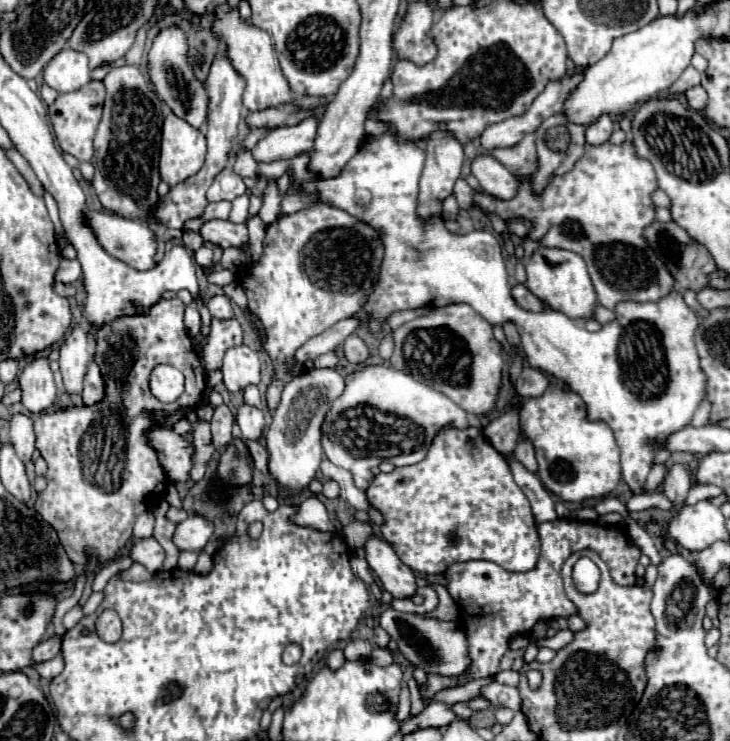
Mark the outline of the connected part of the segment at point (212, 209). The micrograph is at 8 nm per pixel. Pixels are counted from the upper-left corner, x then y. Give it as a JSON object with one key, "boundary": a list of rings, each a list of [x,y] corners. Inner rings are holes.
{"boundary":[[[229,201],[211,203],[211,205],[207,205],[207,217],[203,217],[203,221],[209,221],[211,217],[215,217],[215,219],[227,219],[229,211],[231,211],[231,203]]]}

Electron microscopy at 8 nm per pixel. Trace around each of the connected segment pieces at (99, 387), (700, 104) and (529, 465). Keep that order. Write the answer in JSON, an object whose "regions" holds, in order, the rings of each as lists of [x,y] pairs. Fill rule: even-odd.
{"regions":[[[[91,361],[83,379],[81,399],[85,405],[93,405],[95,401],[99,401],[99,397],[103,397],[103,379],[99,377],[99,367]]],[[[701,85],[691,87],[691,89],[685,93],[685,97],[687,97],[687,103],[689,103],[693,109],[697,109],[697,111],[703,111],[703,109],[707,107],[707,91],[705,91]]],[[[521,439],[513,451],[513,457],[531,473],[537,473],[537,461],[535,461],[535,451],[533,445],[527,439]]]]}

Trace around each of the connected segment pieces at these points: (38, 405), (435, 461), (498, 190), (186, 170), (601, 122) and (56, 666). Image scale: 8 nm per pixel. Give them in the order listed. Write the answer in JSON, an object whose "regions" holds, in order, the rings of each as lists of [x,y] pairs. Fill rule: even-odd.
{"regions":[[[[41,355],[27,357],[23,373],[19,377],[19,389],[21,389],[21,403],[31,413],[41,413],[49,409],[57,395],[49,359]]],[[[453,425],[439,429],[423,461],[411,467],[397,467],[389,475],[379,473],[371,481],[369,503],[383,515],[383,539],[393,545],[399,559],[415,573],[443,573],[447,565],[455,561],[473,559],[493,561],[507,571],[529,571],[537,563],[539,535],[529,499],[513,481],[511,467],[505,457],[495,451],[493,445],[479,435],[479,431],[459,429]]],[[[489,153],[477,155],[473,159],[471,173],[477,177],[481,189],[489,195],[495,195],[499,199],[511,199],[517,193],[515,175]]],[[[169,113],[163,121],[163,141],[159,159],[161,179],[169,187],[175,187],[177,183],[195,175],[203,167],[205,153],[205,135],[199,133],[195,127],[187,125],[183,119]]],[[[605,113],[605,115],[601,115],[597,121],[593,121],[593,123],[587,127],[587,143],[591,143],[591,145],[601,145],[601,143],[609,141],[611,131],[613,131],[613,119]]],[[[49,661],[49,663],[43,663],[43,665],[37,665],[37,671],[39,671],[39,675],[43,677],[43,679],[47,679],[47,681],[51,681],[53,677],[57,677],[59,673],[61,673],[61,669],[63,669],[63,663],[53,663],[53,661]]]]}

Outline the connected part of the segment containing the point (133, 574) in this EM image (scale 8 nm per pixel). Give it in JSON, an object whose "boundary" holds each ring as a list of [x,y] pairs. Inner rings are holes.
{"boundary":[[[133,563],[131,569],[119,573],[119,579],[127,579],[127,581],[147,581],[149,577],[151,577],[151,573],[147,573],[147,569],[139,563]]]}

